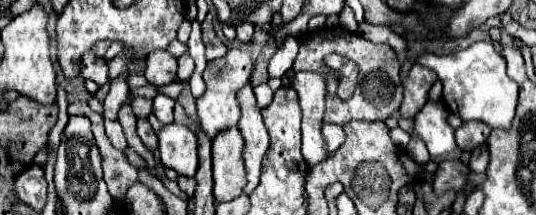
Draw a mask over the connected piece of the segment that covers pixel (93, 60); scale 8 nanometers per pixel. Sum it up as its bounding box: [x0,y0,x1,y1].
[79,51,107,87]

